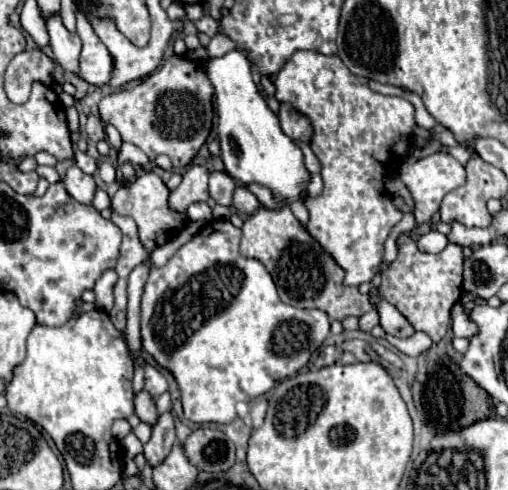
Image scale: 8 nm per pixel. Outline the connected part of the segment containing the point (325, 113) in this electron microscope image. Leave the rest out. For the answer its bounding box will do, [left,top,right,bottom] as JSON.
[274,51,416,287]

